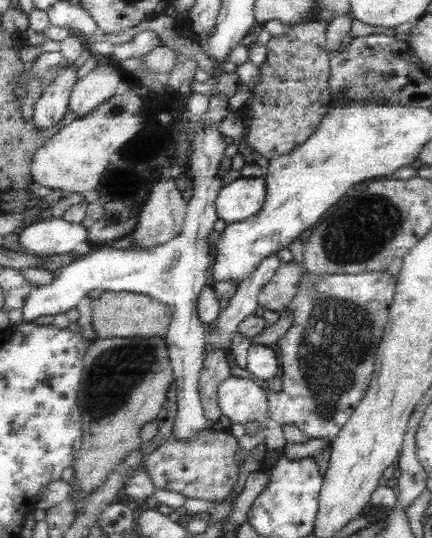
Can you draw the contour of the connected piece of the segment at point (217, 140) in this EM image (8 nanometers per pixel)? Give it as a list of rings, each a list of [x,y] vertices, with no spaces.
[[[210,97],[210,107],[204,115],[196,117],[204,127],[198,129],[192,143],[190,171],[188,177],[194,183],[194,197],[188,201],[186,219],[182,233],[156,249],[114,249],[102,247],[100,251],[92,251],[88,257],[74,259],[68,267],[60,269],[60,275],[54,283],[46,287],[34,287],[30,293],[24,311],[24,321],[34,323],[42,315],[58,315],[74,309],[82,297],[86,297],[94,289],[114,291],[114,293],[138,293],[148,295],[170,307],[172,325],[166,333],[166,345],[170,353],[170,363],[176,377],[176,397],[178,397],[178,413],[172,427],[172,435],[180,441],[192,437],[194,433],[210,427],[210,421],[204,417],[202,397],[198,391],[200,373],[204,369],[206,359],[206,337],[208,329],[200,321],[198,315],[198,297],[204,285],[208,285],[208,269],[212,269],[212,247],[208,235],[214,231],[214,223],[220,219],[216,211],[216,199],[222,191],[220,165],[226,157],[226,141],[220,133],[220,121],[230,113],[230,99]]]

